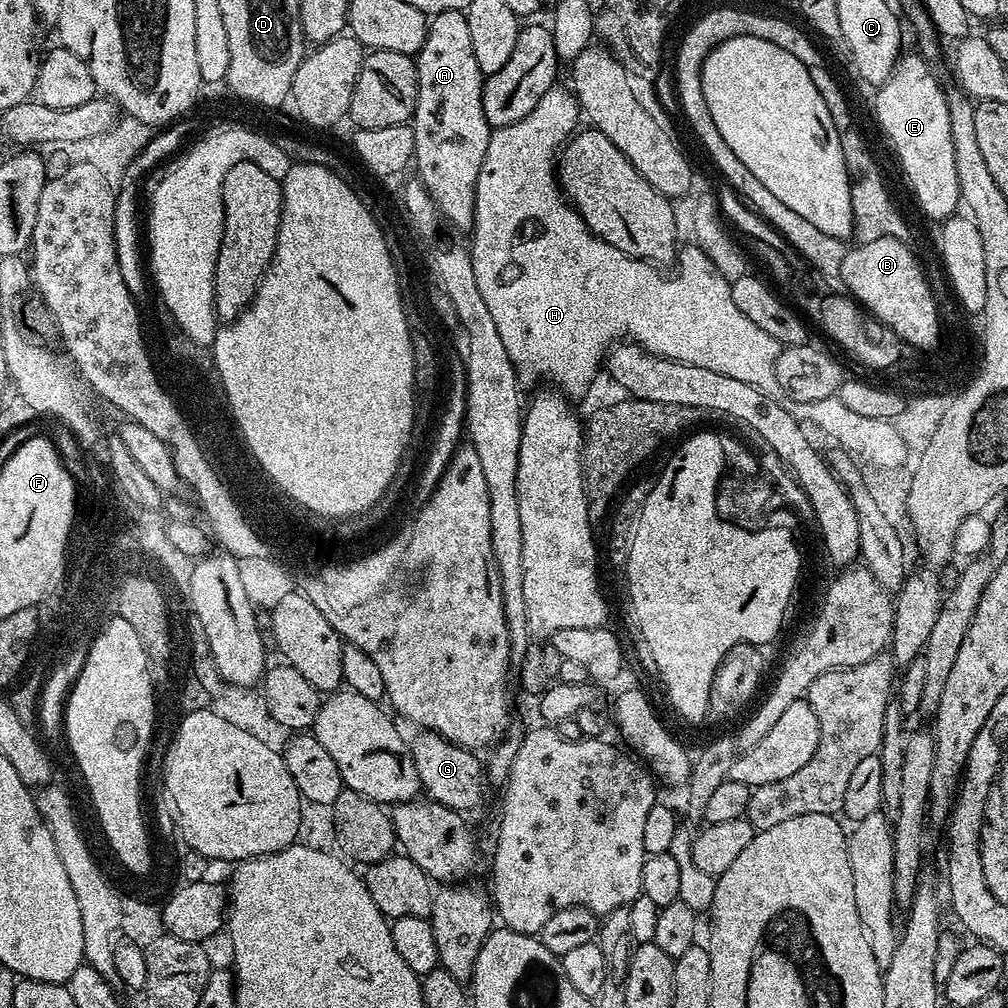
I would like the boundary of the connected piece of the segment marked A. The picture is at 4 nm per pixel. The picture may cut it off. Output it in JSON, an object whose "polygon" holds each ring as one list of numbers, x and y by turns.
{"polygon":[[438,12,431,17,428,38,423,46,420,47,418,55,415,57,416,73,418,74,418,98,416,99,416,115,412,129,414,130,414,146,416,155,414,157,414,172,421,184,426,186,426,190,431,194,432,201,436,203,437,213,444,216,456,228,471,229,474,222,474,206,476,205,476,183,478,174,482,170,482,162,486,158,486,146,490,142,494,129,488,125,486,114,482,108,482,94,484,93,484,81,486,79,478,66,478,58,474,58,474,45,470,43,470,26,468,18,464,12]]}

